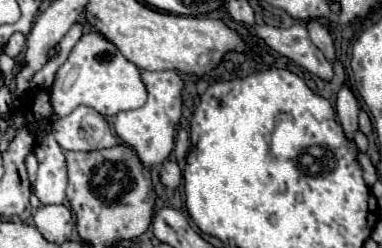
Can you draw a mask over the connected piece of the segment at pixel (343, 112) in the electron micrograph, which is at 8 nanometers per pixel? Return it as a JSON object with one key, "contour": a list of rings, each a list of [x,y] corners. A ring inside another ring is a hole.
{"contour":[[[341,88],[339,94],[337,94],[337,104],[335,104],[335,110],[337,110],[337,118],[345,130],[345,136],[349,140],[355,140],[355,134],[357,134],[357,114],[359,114],[359,104],[357,104],[357,98],[353,96],[353,92],[349,88]]]}

